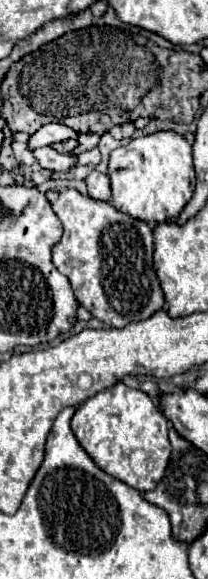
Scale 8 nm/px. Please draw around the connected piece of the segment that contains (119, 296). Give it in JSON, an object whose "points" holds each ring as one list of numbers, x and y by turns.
{"points":[[72,188,60,192,58,200,52,204,52,210,64,224,64,236,58,246,54,246,52,262,70,280,80,306,84,306,94,318,102,320,106,326,112,328,124,328,126,324,150,318,154,312,164,308,164,294,160,290,158,276,152,268,154,236,146,222,116,210,108,202,98,202,90,196,82,196]]}

